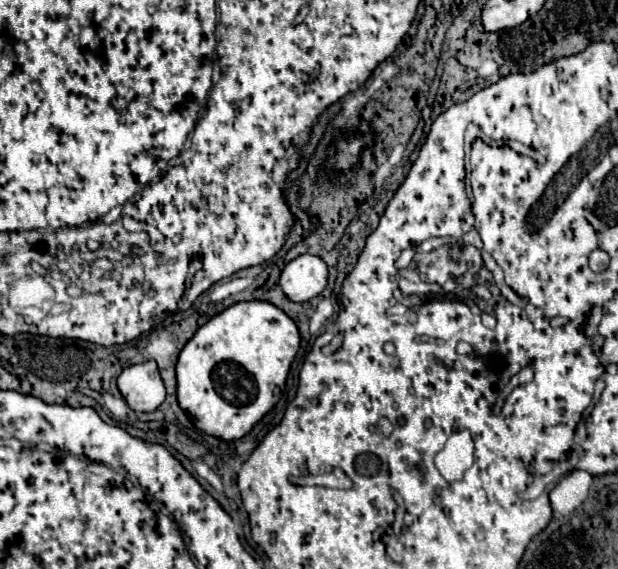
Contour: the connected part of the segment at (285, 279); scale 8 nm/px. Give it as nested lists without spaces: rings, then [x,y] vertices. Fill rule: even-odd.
[[[300,255],[290,261],[280,277],[280,287],[290,301],[302,303],[320,295],[328,283],[328,267],[316,255]]]

